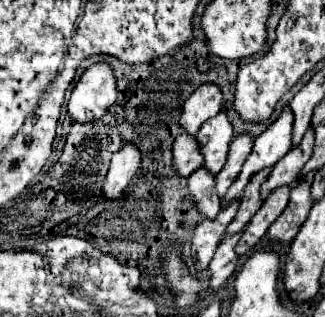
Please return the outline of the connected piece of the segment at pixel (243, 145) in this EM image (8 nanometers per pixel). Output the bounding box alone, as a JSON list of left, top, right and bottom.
[216,132,254,196]

